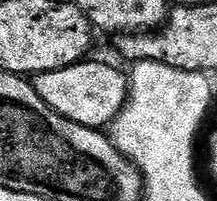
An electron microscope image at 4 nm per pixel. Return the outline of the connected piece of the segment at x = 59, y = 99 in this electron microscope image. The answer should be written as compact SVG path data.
M92 59L71 64L62 70L38 74L34 77L34 87L38 98L42 98L42 102L46 102L46 106L50 106L50 110L54 110L62 118L78 122L78 126L104 130L124 109L130 91L130 80L125 73L124 76L120 73L123 71L117 65Z

